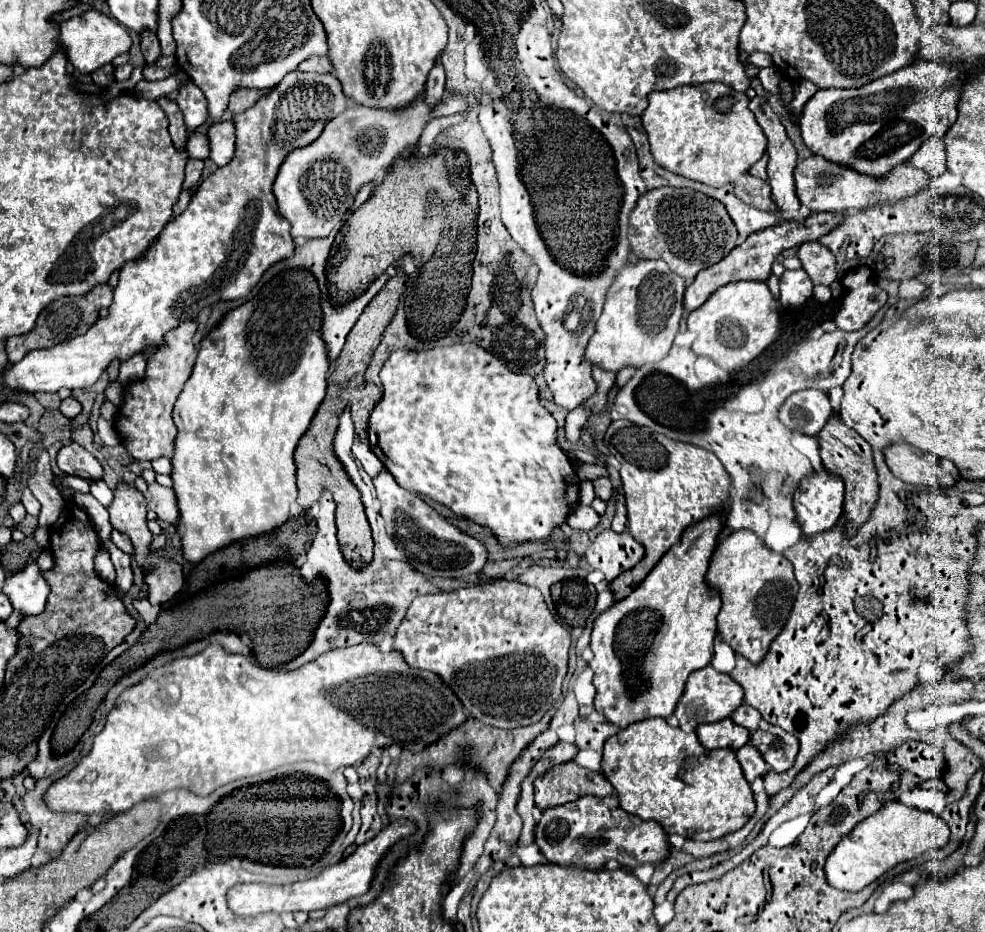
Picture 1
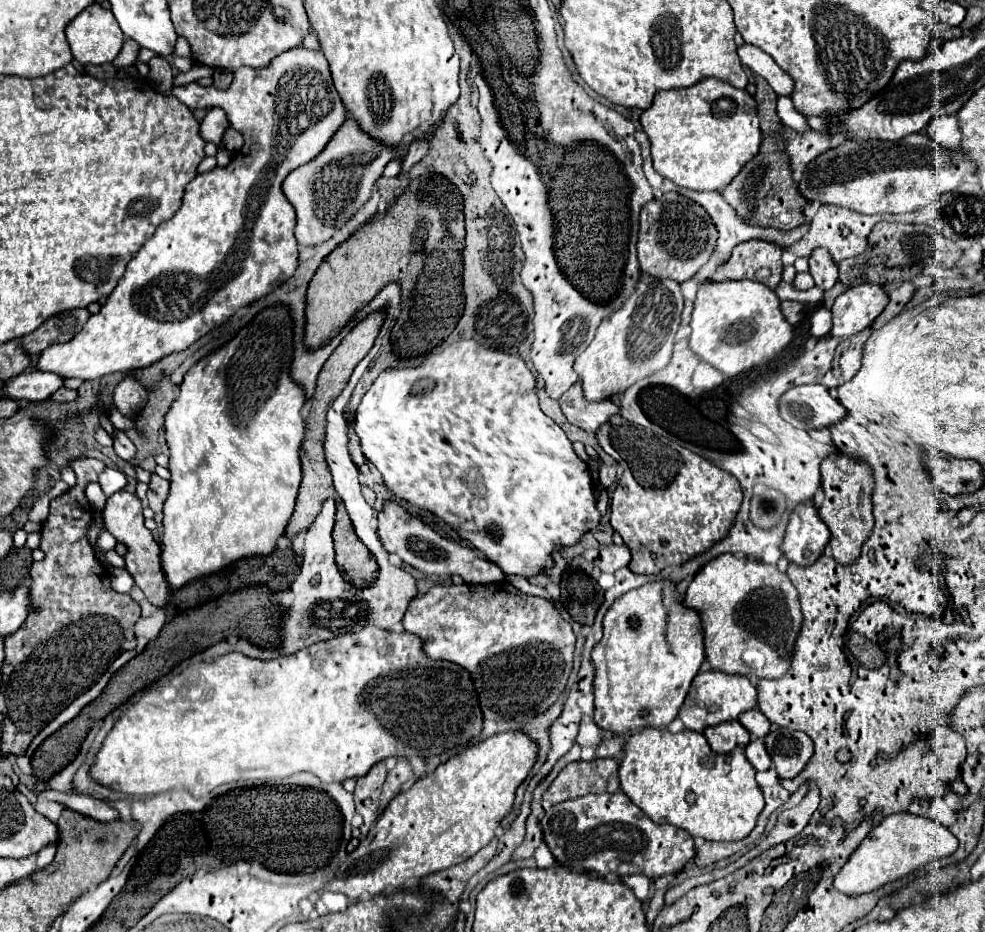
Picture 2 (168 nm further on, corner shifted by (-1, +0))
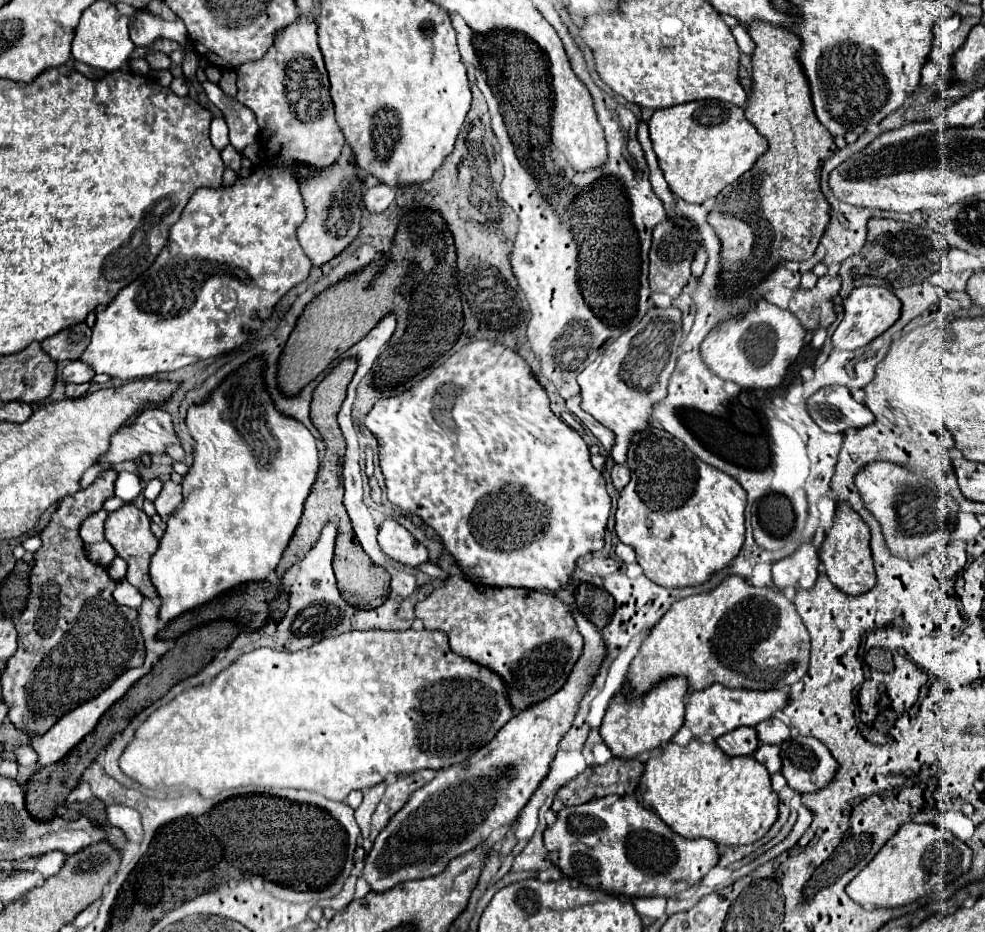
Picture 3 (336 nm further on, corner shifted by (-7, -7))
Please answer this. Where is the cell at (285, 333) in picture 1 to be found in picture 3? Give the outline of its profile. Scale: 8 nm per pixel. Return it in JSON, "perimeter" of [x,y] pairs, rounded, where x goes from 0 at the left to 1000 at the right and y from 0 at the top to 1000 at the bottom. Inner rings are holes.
{"perimeter":[[[265,381],[230,402],[222,415],[214,420],[210,430],[194,435],[188,456],[198,471],[194,486],[196,499],[184,516],[186,538],[174,550],[151,608],[153,623],[165,645],[161,653],[163,666],[174,666],[245,626],[271,621],[297,576],[324,503],[320,469],[308,454],[287,445],[269,417],[269,385]]]}

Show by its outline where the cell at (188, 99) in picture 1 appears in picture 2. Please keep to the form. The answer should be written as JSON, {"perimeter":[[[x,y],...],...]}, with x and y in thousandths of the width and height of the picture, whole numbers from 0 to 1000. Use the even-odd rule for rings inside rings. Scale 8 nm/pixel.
{"perimeter":[[[308,47],[304,52],[295,52],[293,56],[285,56],[285,60],[279,60],[275,67],[273,67],[273,73],[241,73],[241,77],[237,77],[237,88],[230,97],[220,97],[218,92],[202,92],[200,88],[194,88],[190,92],[178,92],[176,94],[176,103],[180,103],[190,116],[194,118],[206,118],[206,116],[216,116],[216,114],[222,114],[228,118],[230,127],[232,127],[232,133],[243,139],[249,148],[249,155],[247,155],[247,161],[239,165],[239,170],[230,176],[230,178],[218,178],[216,182],[208,185],[208,187],[200,187],[188,202],[188,210],[186,210],[186,219],[184,223],[180,225],[180,230],[165,238],[157,251],[153,253],[153,258],[147,260],[147,264],[139,270],[139,275],[131,281],[129,285],[129,292],[125,294],[125,298],[119,303],[117,311],[111,315],[109,324],[103,328],[103,333],[98,337],[94,337],[86,352],[72,365],[72,367],[66,367],[66,369],[56,369],[52,373],[48,373],[46,378],[42,378],[40,382],[40,388],[38,388],[38,395],[40,397],[46,397],[46,399],[56,399],[64,406],[82,406],[82,408],[96,408],[96,406],[103,406],[107,401],[117,401],[117,399],[129,399],[129,397],[139,397],[139,395],[147,395],[147,393],[153,393],[155,388],[176,380],[176,378],[184,378],[184,376],[190,376],[196,367],[200,367],[202,363],[206,363],[208,358],[212,358],[214,354],[226,350],[243,330],[271,318],[273,313],[277,313],[279,309],[283,309],[287,303],[291,303],[299,288],[302,288],[302,275],[304,275],[304,268],[302,268],[302,258],[297,253],[297,247],[299,247],[299,225],[297,221],[293,219],[293,215],[289,212],[287,204],[285,204],[285,197],[287,193],[291,191],[291,187],[295,182],[299,182],[302,178],[318,172],[320,167],[324,167],[330,159],[330,155],[336,150],[336,146],[346,137],[346,133],[350,131],[350,114],[338,92],[338,86],[336,86],[336,77],[334,77],[334,69],[328,60],[326,54],[314,54],[310,52]]]}

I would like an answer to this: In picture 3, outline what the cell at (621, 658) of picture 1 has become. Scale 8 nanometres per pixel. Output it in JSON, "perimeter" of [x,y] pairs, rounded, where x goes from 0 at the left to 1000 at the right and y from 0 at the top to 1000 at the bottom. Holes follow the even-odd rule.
{"perimeter":[[[677,726],[673,733],[665,733],[653,746],[639,748],[632,737],[622,746],[616,765],[610,776],[610,793],[622,806],[624,812],[643,814],[653,806],[667,804],[681,795],[681,791],[691,782],[695,774],[695,746],[699,744],[699,733],[695,726]]]}

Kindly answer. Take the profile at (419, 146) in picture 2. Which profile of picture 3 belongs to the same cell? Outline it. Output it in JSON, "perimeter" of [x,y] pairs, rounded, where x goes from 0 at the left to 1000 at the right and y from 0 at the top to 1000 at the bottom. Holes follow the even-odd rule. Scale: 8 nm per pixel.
{"perimeter":[[[385,198],[379,203],[371,203],[369,207],[369,218],[377,229],[387,229],[395,222],[397,216],[403,214],[403,209],[409,205],[411,198],[407,201],[395,201],[395,198]]]}

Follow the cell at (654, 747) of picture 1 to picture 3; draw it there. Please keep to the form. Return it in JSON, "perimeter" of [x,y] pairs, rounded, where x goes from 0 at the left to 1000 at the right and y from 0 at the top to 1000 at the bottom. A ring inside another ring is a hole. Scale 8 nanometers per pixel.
{"perimeter":[[[702,793],[697,799],[687,799],[687,797],[679,797],[671,804],[669,810],[661,810],[655,819],[655,825],[653,825],[653,832],[649,834],[649,840],[647,840],[647,847],[645,847],[645,853],[647,853],[647,859],[653,864],[653,866],[659,866],[663,868],[671,879],[673,883],[685,892],[687,896],[691,898],[718,898],[720,902],[728,905],[728,907],[760,907],[760,905],[766,905],[769,900],[773,900],[781,889],[783,885],[789,881],[789,851],[783,847],[783,838],[781,838],[781,829],[779,825],[766,817],[764,812],[738,812],[726,797],[718,797],[714,793]]]}

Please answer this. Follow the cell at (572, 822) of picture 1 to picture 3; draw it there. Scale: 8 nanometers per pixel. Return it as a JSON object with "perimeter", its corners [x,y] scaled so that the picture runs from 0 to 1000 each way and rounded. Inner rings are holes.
{"perimeter":[[[616,853],[570,868],[563,883],[553,889],[553,909],[557,922],[580,945],[602,954],[624,954],[641,962],[685,962],[708,950],[730,924],[724,902],[685,896],[663,870],[653,868],[643,853]]]}

